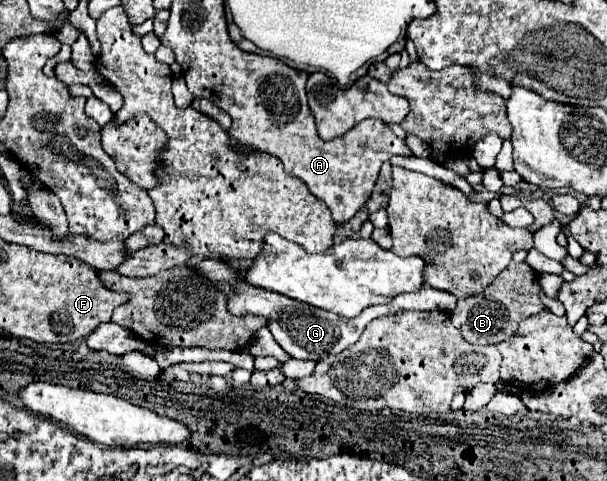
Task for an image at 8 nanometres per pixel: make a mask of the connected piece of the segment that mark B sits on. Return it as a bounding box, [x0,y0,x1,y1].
[451,260,547,344]

